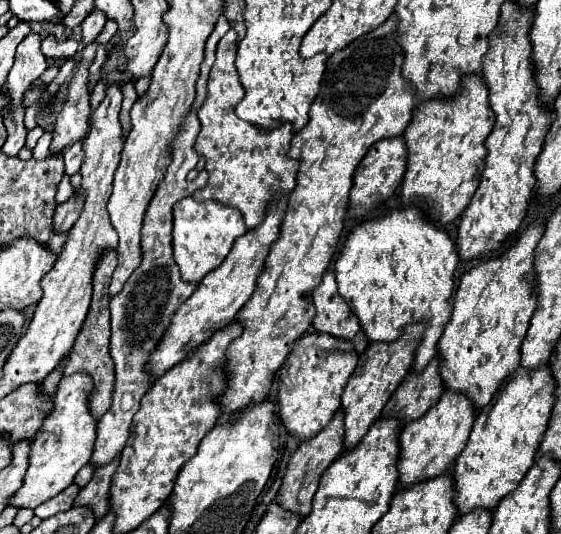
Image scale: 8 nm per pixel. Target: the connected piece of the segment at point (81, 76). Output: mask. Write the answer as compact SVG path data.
M90 43L82 51L82 59L78 63L76 73L72 75L68 83L68 99L62 107L62 111L56 117L50 153L60 155L66 147L74 145L76 141L82 141L88 133L88 121L90 121L90 65L92 65L98 44Z

